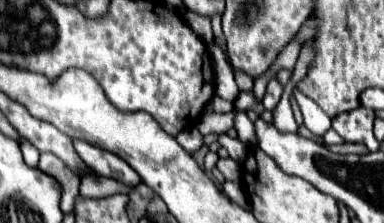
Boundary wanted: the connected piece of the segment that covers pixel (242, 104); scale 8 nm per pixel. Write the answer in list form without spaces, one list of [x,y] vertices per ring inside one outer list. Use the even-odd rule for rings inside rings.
[[[241,92],[233,104],[235,104],[235,108],[239,108],[239,110],[255,110],[258,115],[261,115],[263,112],[263,106],[261,106],[259,102],[255,102],[253,92]]]

